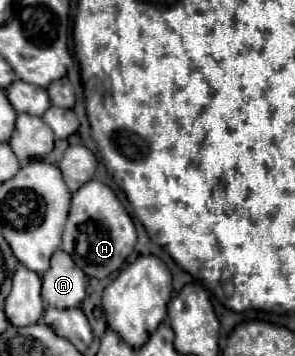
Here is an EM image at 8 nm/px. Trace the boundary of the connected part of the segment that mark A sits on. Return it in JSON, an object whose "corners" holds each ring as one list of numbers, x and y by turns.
{"corners":[[57,250,51,258,49,270,41,276,43,300,49,306,73,308,85,298,85,272,63,250]]}

